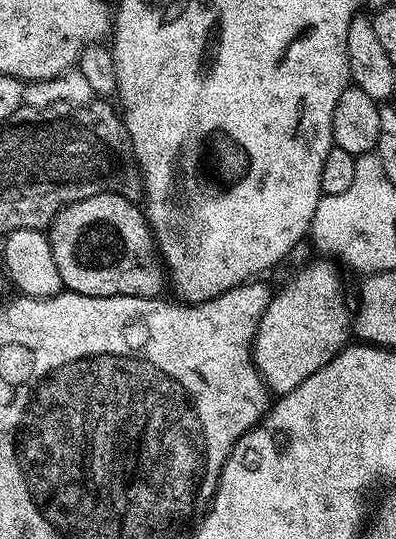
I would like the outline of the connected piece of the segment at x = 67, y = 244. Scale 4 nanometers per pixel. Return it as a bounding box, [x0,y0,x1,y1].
[47,192,163,298]

